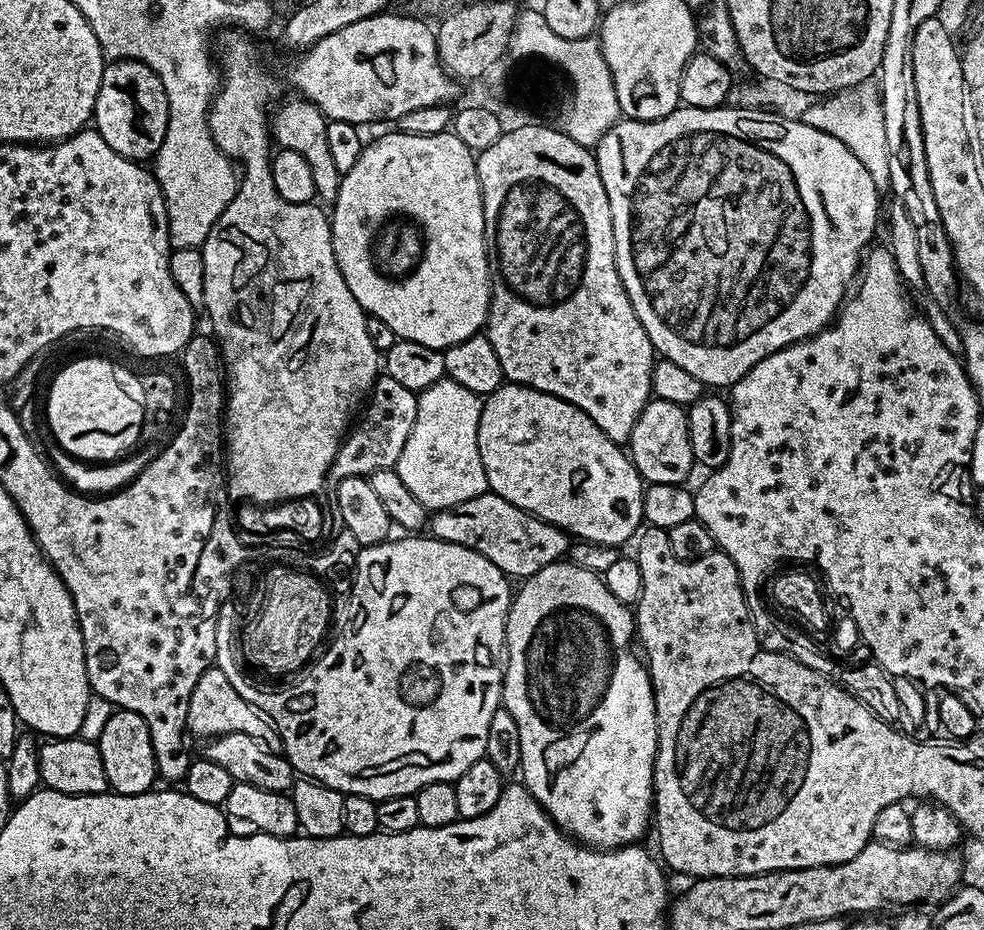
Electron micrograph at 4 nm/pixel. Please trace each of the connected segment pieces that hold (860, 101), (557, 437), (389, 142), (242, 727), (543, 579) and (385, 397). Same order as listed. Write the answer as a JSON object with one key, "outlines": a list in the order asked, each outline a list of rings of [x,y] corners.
{"outlines":[[[[865,82],[856,84],[853,88],[844,88],[841,92],[833,92],[825,95],[821,104],[812,104],[802,113],[802,119],[805,124],[814,126],[842,142],[862,166],[866,166],[866,174],[874,178],[874,186],[877,190],[888,188],[890,182],[890,150],[886,143],[886,126],[882,122],[882,102],[880,101],[880,90],[875,83]]],[[[511,382],[501,384],[498,390],[494,390],[490,395],[483,397],[483,402],[482,414],[478,418],[478,454],[482,454],[482,466],[485,467],[488,487],[491,491],[500,495],[506,502],[520,507],[522,511],[560,528],[569,537],[575,538],[577,541],[589,540],[595,544],[620,548],[628,539],[631,541],[641,531],[642,525],[645,523],[644,490],[646,481],[642,479],[638,470],[632,465],[631,455],[621,445],[615,444],[610,438],[606,438],[606,434],[602,434],[602,430],[598,430],[598,426],[582,410],[575,408],[568,400],[539,392],[533,388],[527,388],[525,384]]],[[[392,130],[385,136],[378,137],[373,144],[372,141],[365,143],[358,162],[354,162],[354,170],[343,173],[340,189],[330,208],[330,223],[334,254],[342,270],[342,278],[346,278],[346,286],[350,286],[350,294],[354,294],[358,306],[362,306],[367,315],[382,318],[382,322],[386,322],[386,326],[390,326],[390,330],[394,330],[399,339],[422,342],[422,346],[443,350],[458,342],[466,342],[466,338],[477,335],[487,325],[488,307],[492,297],[492,274],[488,271],[488,243],[484,237],[482,190],[476,173],[476,156],[455,132],[447,130],[423,136],[420,133]]],[[[215,666],[208,668],[206,674],[198,678],[198,686],[194,686],[194,694],[190,694],[187,731],[191,735],[193,732],[196,736],[204,736],[203,738],[241,732],[261,741],[268,752],[283,753],[284,750],[284,743],[280,741],[276,729],[260,715],[260,711],[250,706],[250,702],[246,702],[246,698],[242,698],[242,694],[238,694],[238,690],[234,690],[233,684],[226,679],[226,674],[222,674],[222,670]]],[[[555,562],[546,565],[544,569],[538,570],[533,576],[529,576],[515,589],[512,604],[508,608],[508,621],[506,622],[506,659],[504,662],[504,698],[502,707],[514,717],[514,723],[518,725],[518,738],[515,743],[518,745],[518,772],[520,768],[519,779],[522,781],[528,793],[532,795],[544,807],[544,812],[552,818],[555,824],[564,832],[568,833],[573,840],[581,845],[590,848],[599,848],[601,850],[615,850],[617,848],[627,848],[629,844],[640,844],[643,836],[650,832],[650,821],[654,816],[654,793],[652,791],[652,771],[654,770],[654,762],[656,761],[656,707],[654,706],[654,694],[652,693],[652,679],[648,677],[647,667],[642,663],[641,657],[638,655],[637,649],[634,647],[634,612],[631,607],[622,602],[618,602],[618,598],[614,598],[614,594],[610,594],[610,590],[606,590],[603,575],[591,572],[590,570],[582,570],[582,566],[571,562]]],[[[386,374],[377,376],[363,409],[364,417],[355,421],[354,427],[345,435],[336,451],[331,475],[341,481],[355,476],[367,478],[374,474],[374,470],[395,468],[402,454],[402,446],[406,446],[406,438],[410,438],[410,430],[414,430],[414,418],[418,414],[416,398],[417,393],[406,390],[406,386],[401,386],[396,379]]]]}

